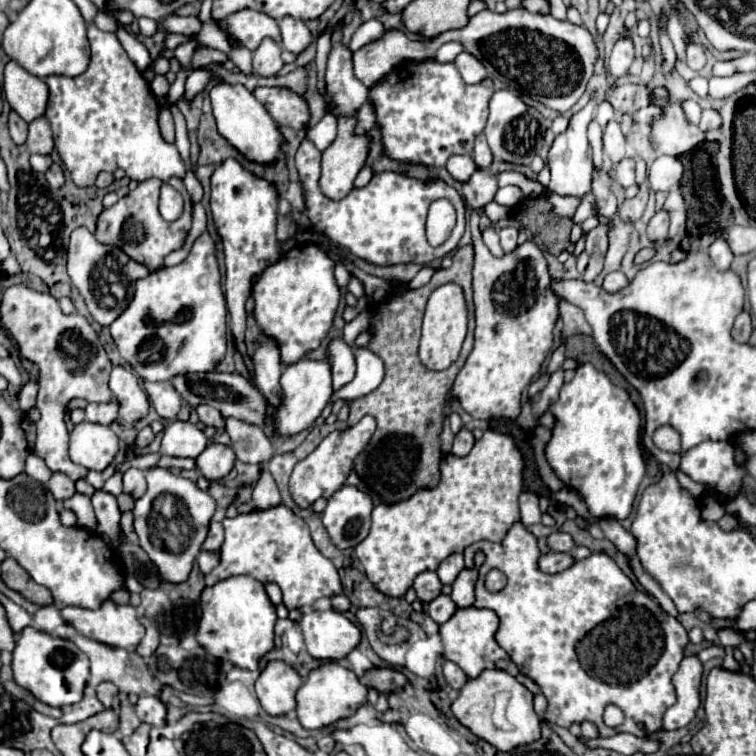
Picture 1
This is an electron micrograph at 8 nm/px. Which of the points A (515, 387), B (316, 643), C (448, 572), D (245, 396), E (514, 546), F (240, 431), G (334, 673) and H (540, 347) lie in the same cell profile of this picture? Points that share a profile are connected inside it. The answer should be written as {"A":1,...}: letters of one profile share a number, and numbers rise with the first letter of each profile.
{"A":1,"B":2,"C":3,"D":4,"E":5,"F":6,"G":7,"H":1}

